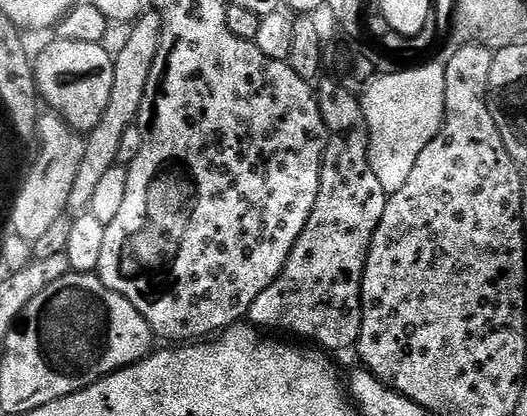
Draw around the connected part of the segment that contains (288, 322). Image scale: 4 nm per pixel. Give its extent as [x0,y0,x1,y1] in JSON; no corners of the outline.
[247,79,387,350]

